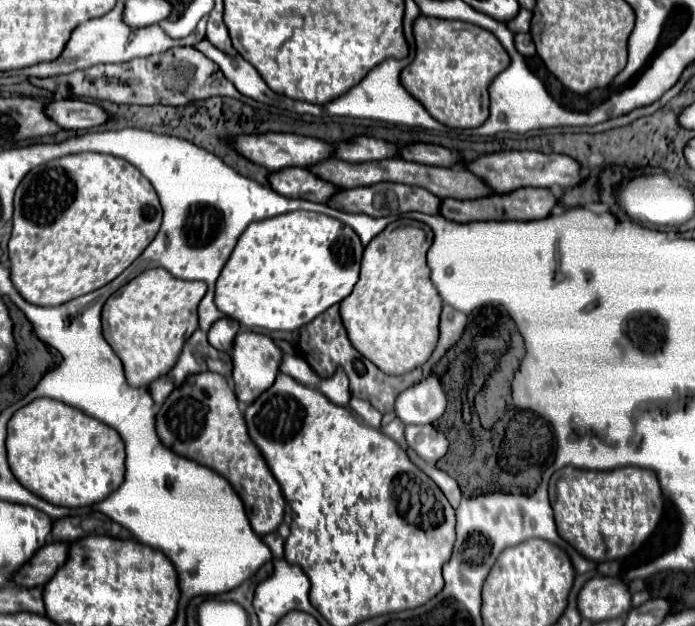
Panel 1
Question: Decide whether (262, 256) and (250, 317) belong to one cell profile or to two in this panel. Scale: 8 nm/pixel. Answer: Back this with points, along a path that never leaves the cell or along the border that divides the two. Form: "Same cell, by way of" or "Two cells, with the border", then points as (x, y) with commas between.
Same cell, by way of (269, 263), (257, 291), (249, 312)

